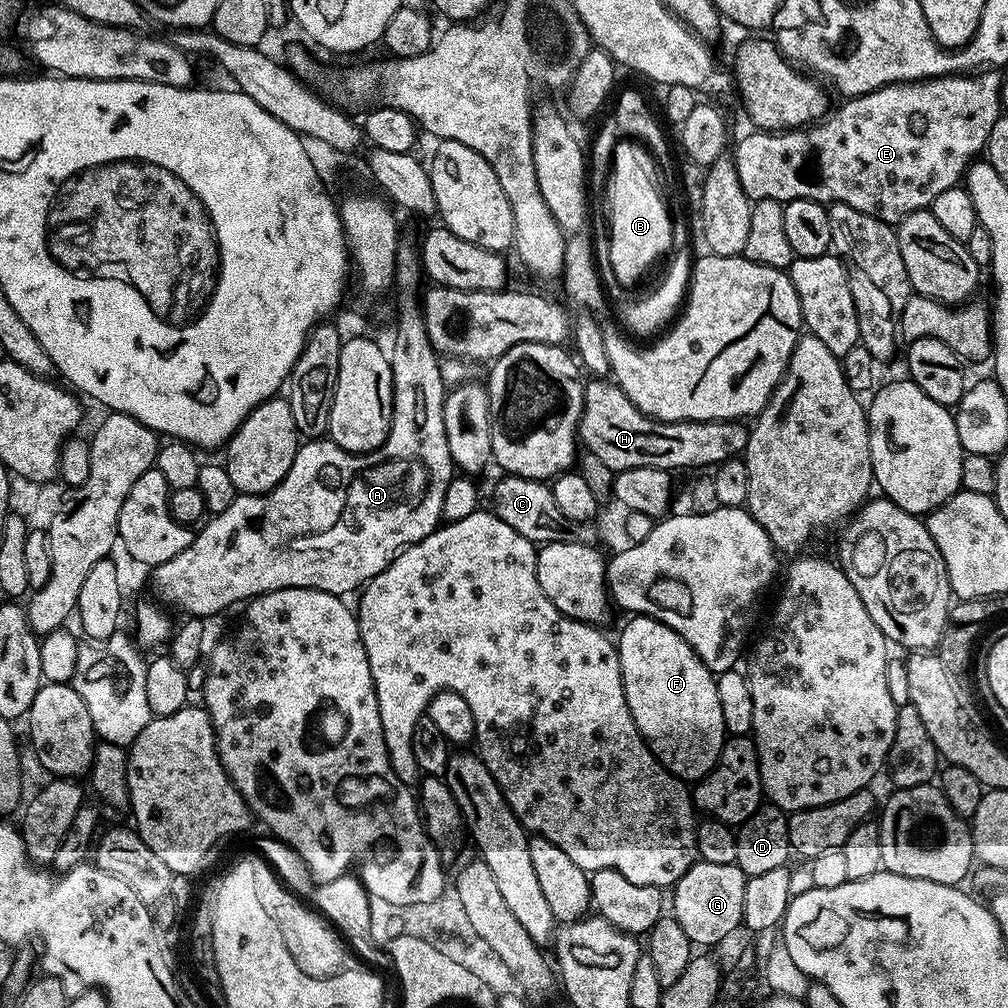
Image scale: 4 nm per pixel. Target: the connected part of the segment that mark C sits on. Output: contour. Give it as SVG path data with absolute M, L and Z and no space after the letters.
M507 474L499 477L501 480L492 488L491 511L495 512L506 526L511 526L522 534L522 538L532 541L537 546L562 542L574 542L575 544L595 545L596 532L591 523L576 524L573 520L565 520L562 510L554 503L554 494L551 487L543 480L531 480L521 476Z

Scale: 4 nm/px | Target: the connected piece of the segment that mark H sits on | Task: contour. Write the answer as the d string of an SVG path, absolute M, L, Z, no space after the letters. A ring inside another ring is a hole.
M592 378L584 386L584 409L580 415L578 440L604 465L610 466L613 474L638 466L708 470L743 453L749 434L749 429L744 427L743 423L723 420L653 420L651 416L644 416L611 379Z

